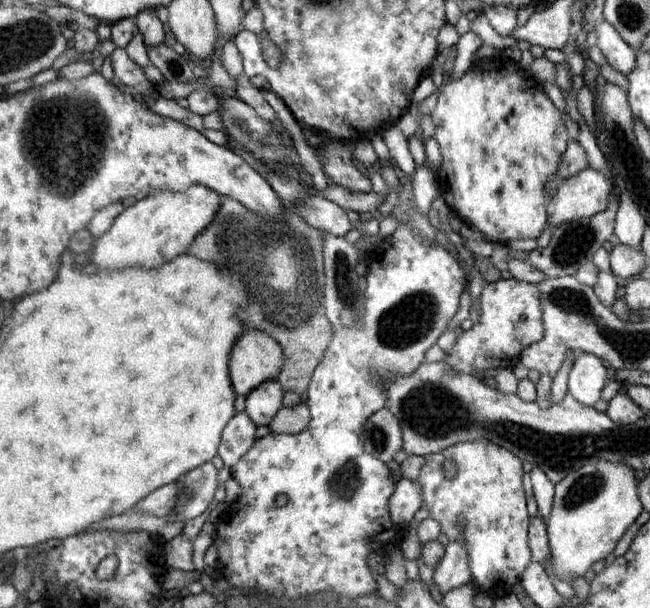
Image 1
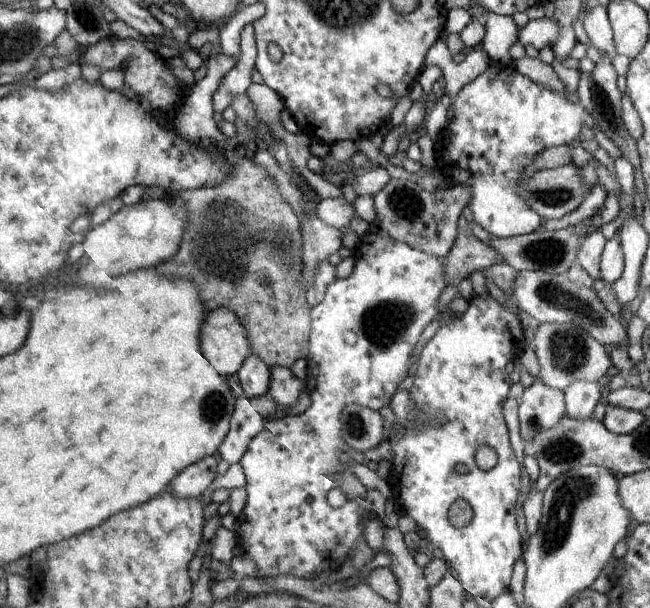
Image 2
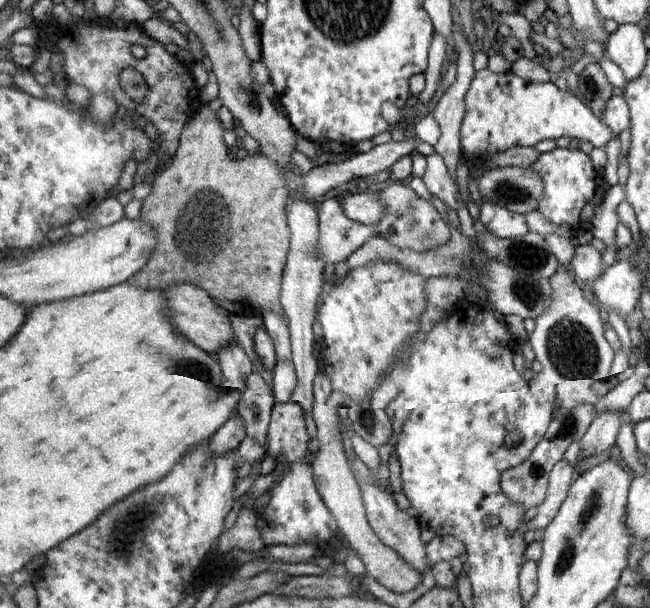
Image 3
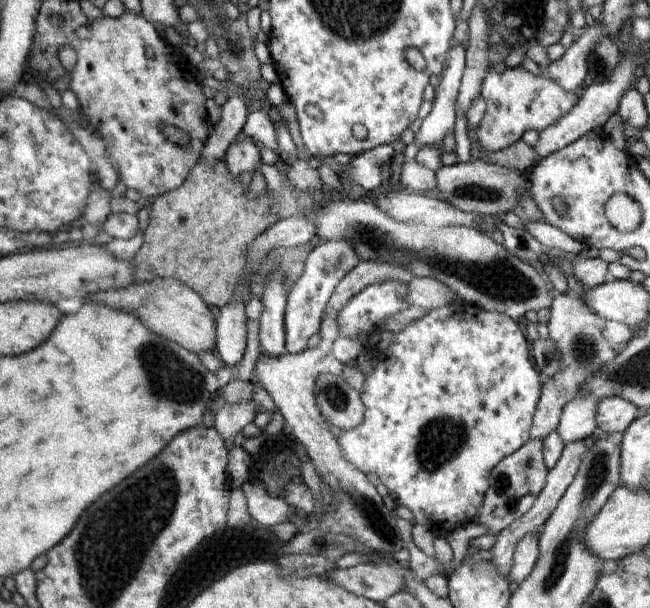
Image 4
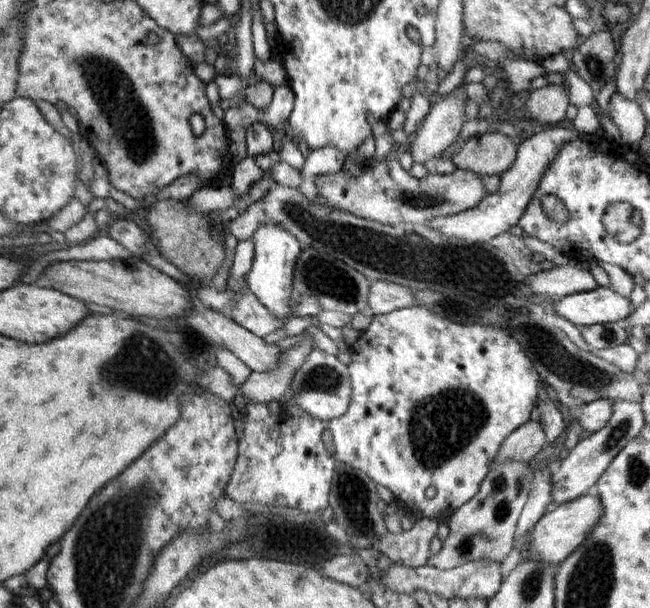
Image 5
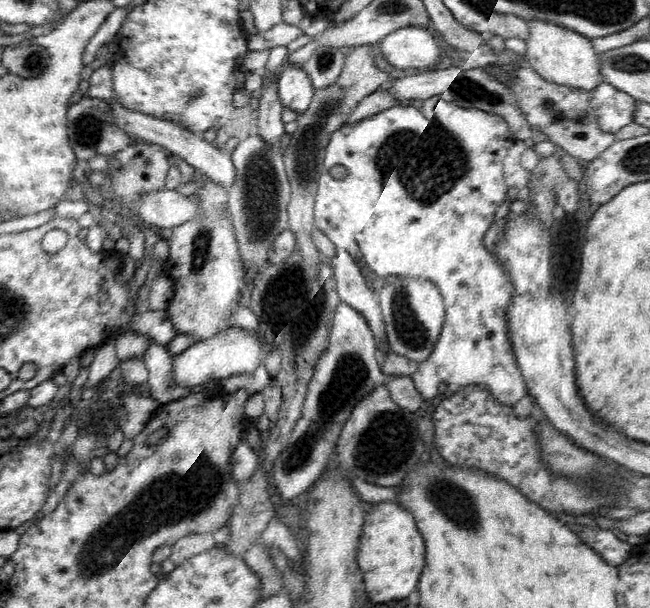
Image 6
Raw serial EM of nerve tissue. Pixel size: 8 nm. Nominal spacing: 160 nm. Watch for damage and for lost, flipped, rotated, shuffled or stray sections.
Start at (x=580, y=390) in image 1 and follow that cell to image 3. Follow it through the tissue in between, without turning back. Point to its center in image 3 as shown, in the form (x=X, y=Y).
(x=601, y=436)

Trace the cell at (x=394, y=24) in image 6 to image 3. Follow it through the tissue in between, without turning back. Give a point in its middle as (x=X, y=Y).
(x=585, y=547)

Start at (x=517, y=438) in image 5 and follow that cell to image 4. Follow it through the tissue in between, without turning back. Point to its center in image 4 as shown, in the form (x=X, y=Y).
(x=577, y=330)

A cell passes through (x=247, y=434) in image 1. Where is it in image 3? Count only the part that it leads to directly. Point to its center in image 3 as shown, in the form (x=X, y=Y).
(x=257, y=406)

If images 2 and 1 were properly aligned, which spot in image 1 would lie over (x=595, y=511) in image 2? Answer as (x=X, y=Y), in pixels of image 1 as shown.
(x=599, y=512)

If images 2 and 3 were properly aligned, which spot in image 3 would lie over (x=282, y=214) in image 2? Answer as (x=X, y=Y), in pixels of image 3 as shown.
(x=269, y=212)

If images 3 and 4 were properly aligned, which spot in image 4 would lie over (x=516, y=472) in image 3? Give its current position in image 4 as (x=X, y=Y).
(x=500, y=472)

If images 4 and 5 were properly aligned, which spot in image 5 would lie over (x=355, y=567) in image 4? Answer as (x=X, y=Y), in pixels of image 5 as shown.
(x=351, y=575)

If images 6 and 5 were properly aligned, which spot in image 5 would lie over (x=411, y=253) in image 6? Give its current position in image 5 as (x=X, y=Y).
(x=360, y=385)

